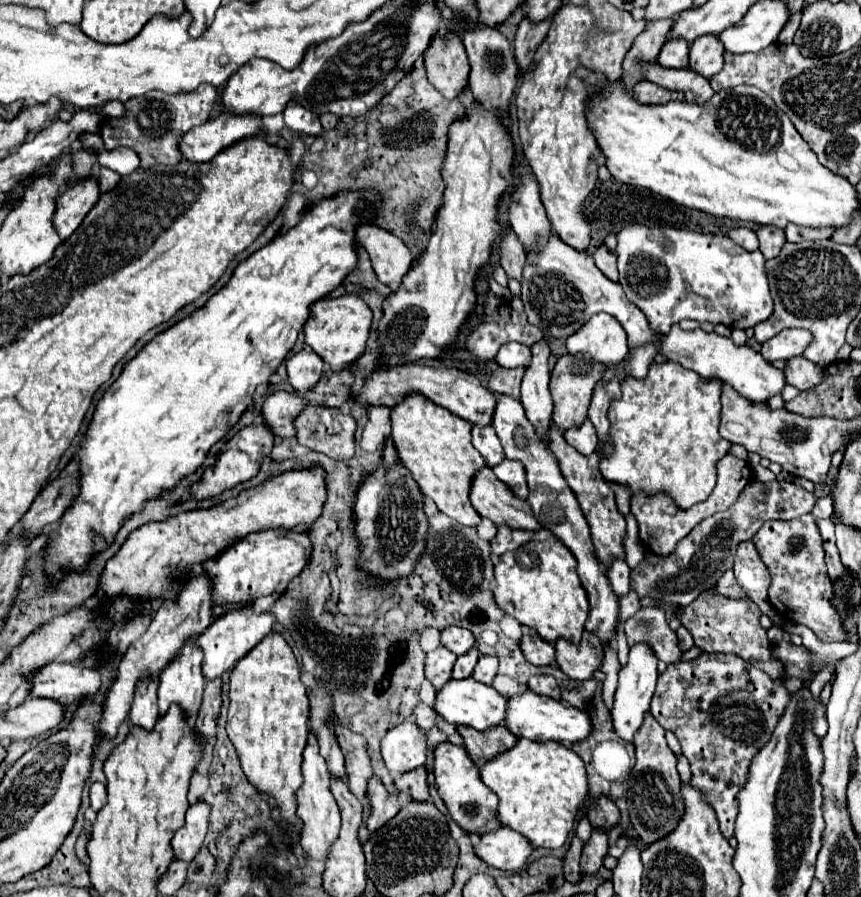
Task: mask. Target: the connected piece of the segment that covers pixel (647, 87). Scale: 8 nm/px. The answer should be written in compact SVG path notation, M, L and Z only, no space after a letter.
M639 81L639 83L633 87L633 91L635 91L637 99L639 99L641 103L647 103L647 105L651 105L651 103L655 103L655 105L657 105L657 103L667 103L667 101L673 99L673 91L663 89L663 87L659 87L659 85L651 83L651 81Z

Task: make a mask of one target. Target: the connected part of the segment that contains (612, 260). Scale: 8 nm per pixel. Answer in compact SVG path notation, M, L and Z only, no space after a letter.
M599 245L593 253L593 259L597 263L597 267L601 269L601 273L605 273L611 281L619 281L619 273L617 273L617 257L611 249L607 249L607 245Z

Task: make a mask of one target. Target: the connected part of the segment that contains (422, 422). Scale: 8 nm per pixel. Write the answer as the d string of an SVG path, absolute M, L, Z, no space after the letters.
M409 393L391 409L391 439L399 459L415 477L421 493L431 497L441 513L467 527L479 525L481 517L471 507L469 489L473 475L485 467L485 461L471 445L471 423L435 405L427 397L421 397L421 393Z

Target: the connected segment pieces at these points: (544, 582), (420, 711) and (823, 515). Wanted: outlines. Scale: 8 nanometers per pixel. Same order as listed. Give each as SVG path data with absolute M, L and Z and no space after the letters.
M503 525L499 527L497 537L491 541L491 551L501 555L499 563L495 565L495 603L521 625L535 629L547 643L555 643L559 637L579 641L589 615L589 603L587 593L577 577L575 557L561 541L553 537L545 541L531 539L533 531L511 529Z
M419 703L419 705L413 709L413 717L415 717L415 721L421 725L423 731L431 729L431 727L435 725L435 719L437 719L437 715L435 715L435 713L431 711L431 707L425 705L425 703Z
M821 497L811 513L813 513L815 519L829 519L829 517L831 517L831 511L833 511L831 497Z

